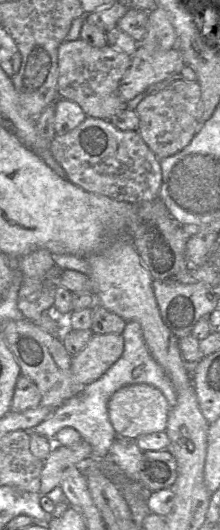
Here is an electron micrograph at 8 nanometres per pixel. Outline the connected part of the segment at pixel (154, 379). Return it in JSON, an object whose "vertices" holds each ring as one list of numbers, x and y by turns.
{"vertices":[[135,321,126,322,121,335,124,340,121,357,99,379,82,387,79,394,55,408,47,419,32,430,33,432,53,440,61,429,73,428,90,444,92,458,103,459,108,457,109,448,117,438,108,414,108,401,116,391,128,385,148,384,163,393,170,408,176,405,177,395,174,386,162,366,152,357,140,324]]}

